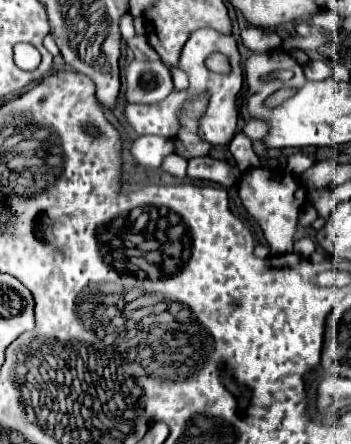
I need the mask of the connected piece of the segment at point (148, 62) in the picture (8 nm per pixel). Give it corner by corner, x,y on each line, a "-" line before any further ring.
131,37
127,39
127,47
135,53
135,59
125,71
127,101
157,103
165,99
173,89
173,81
157,51
153,51
153,47
147,43
147,37

